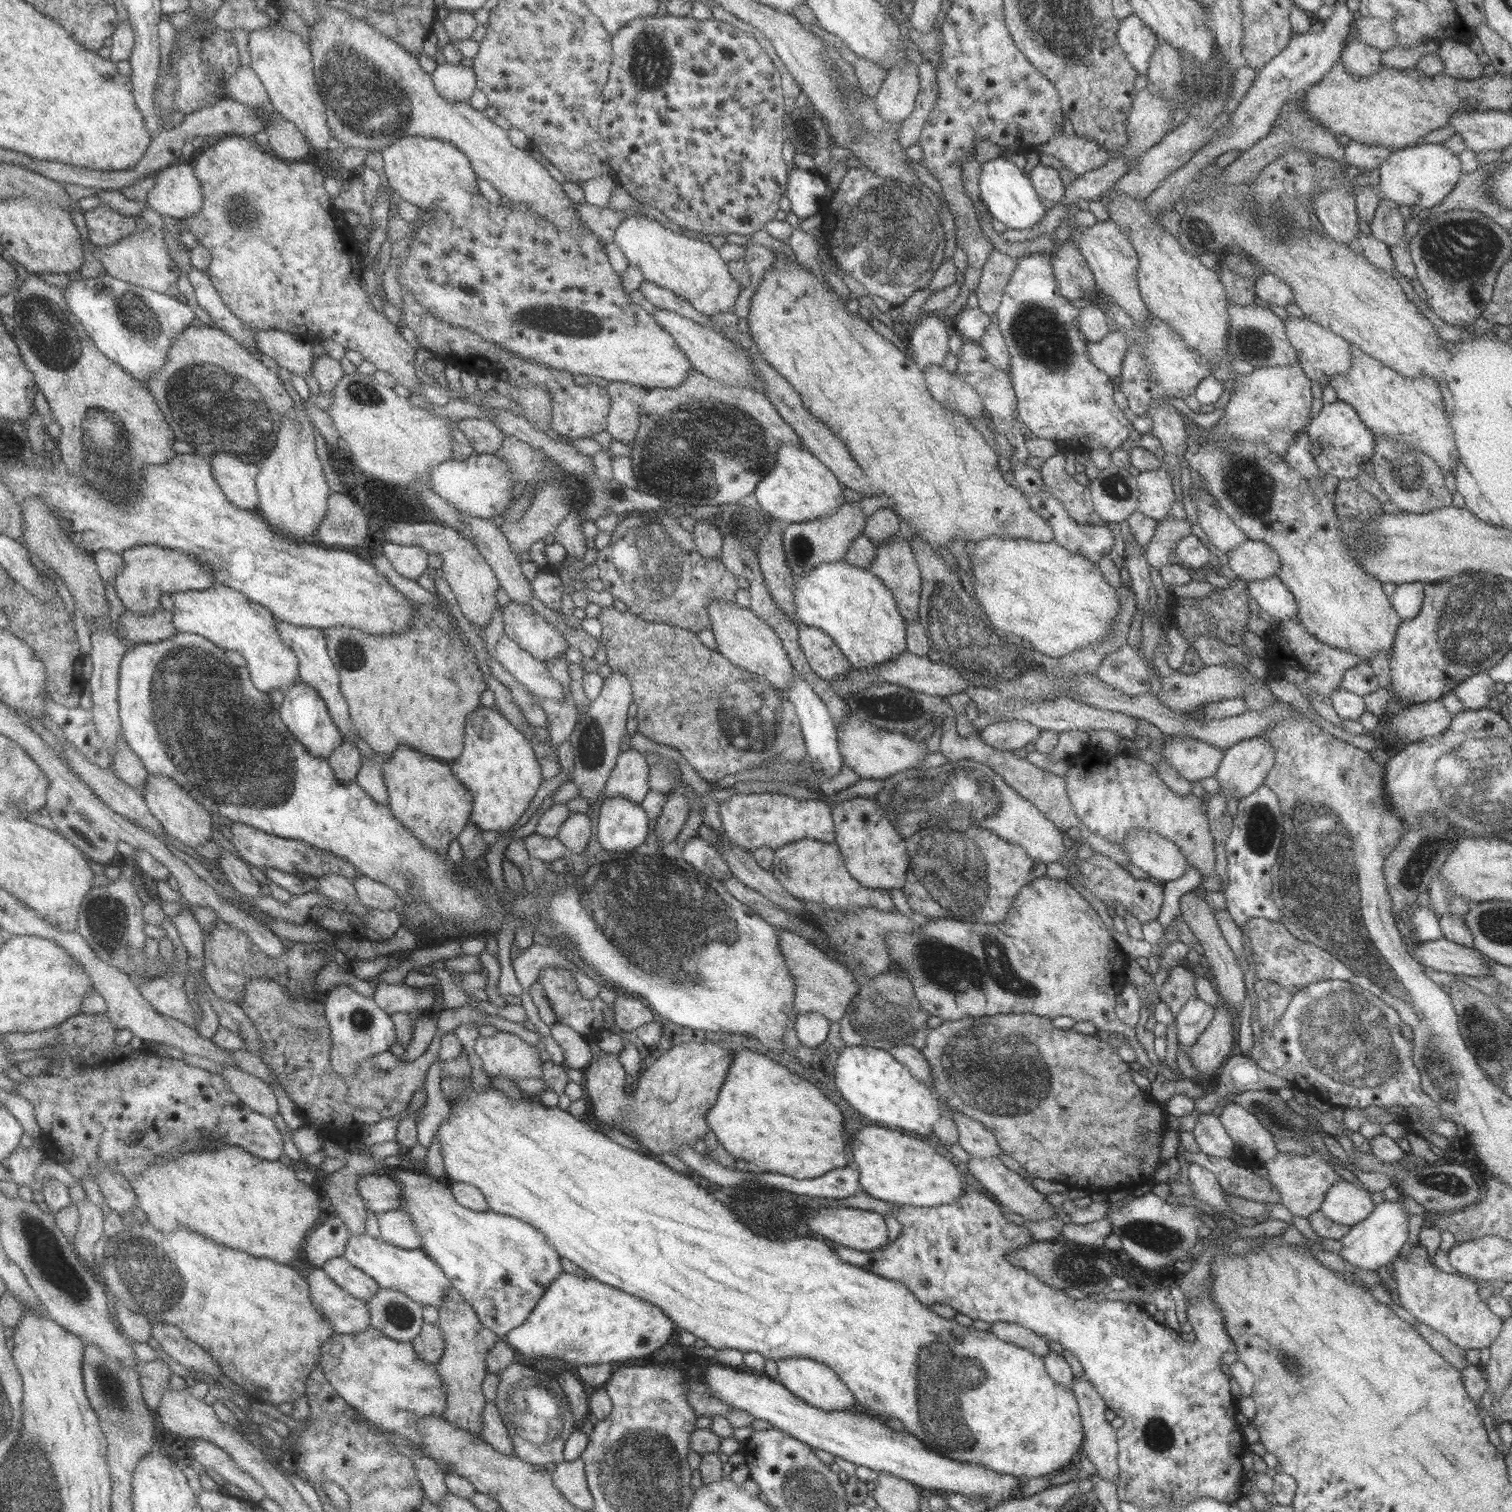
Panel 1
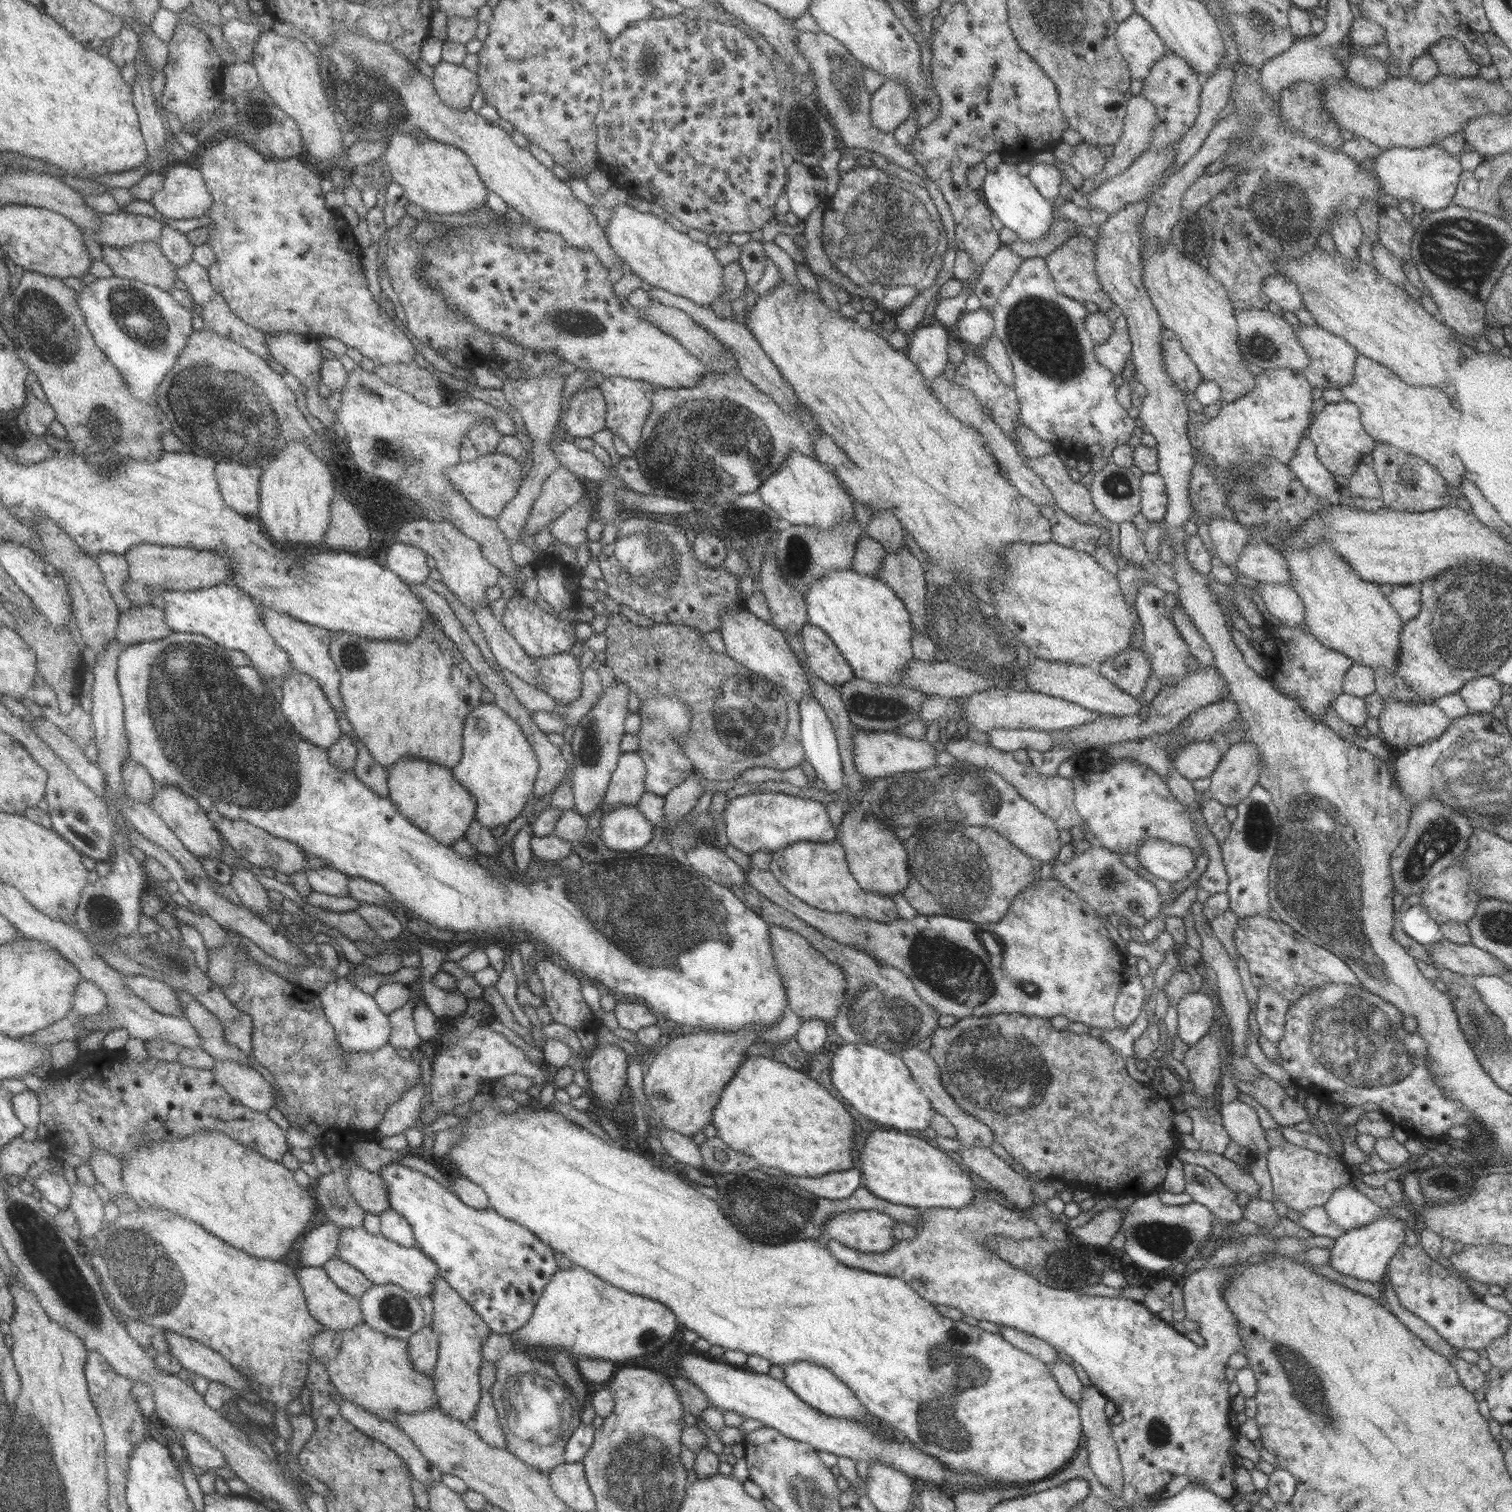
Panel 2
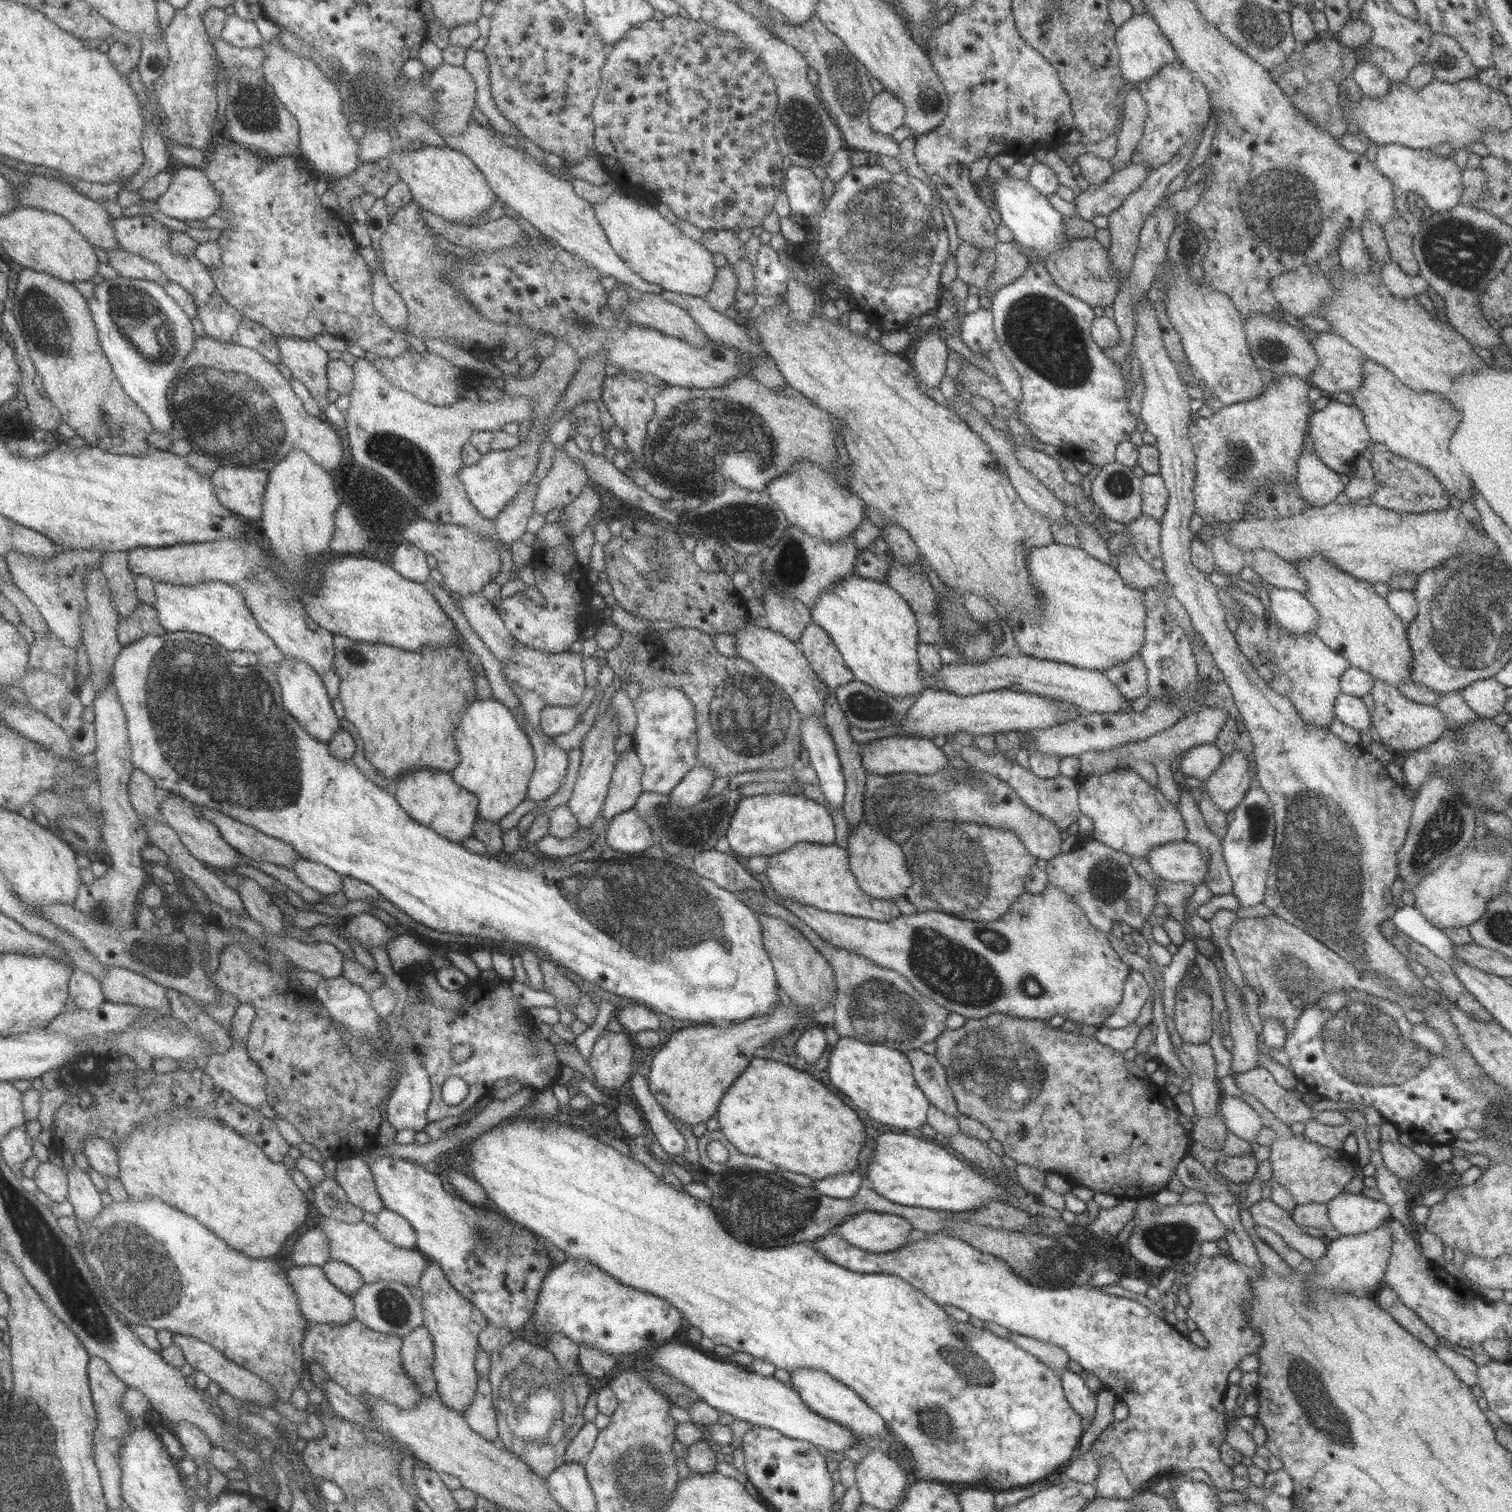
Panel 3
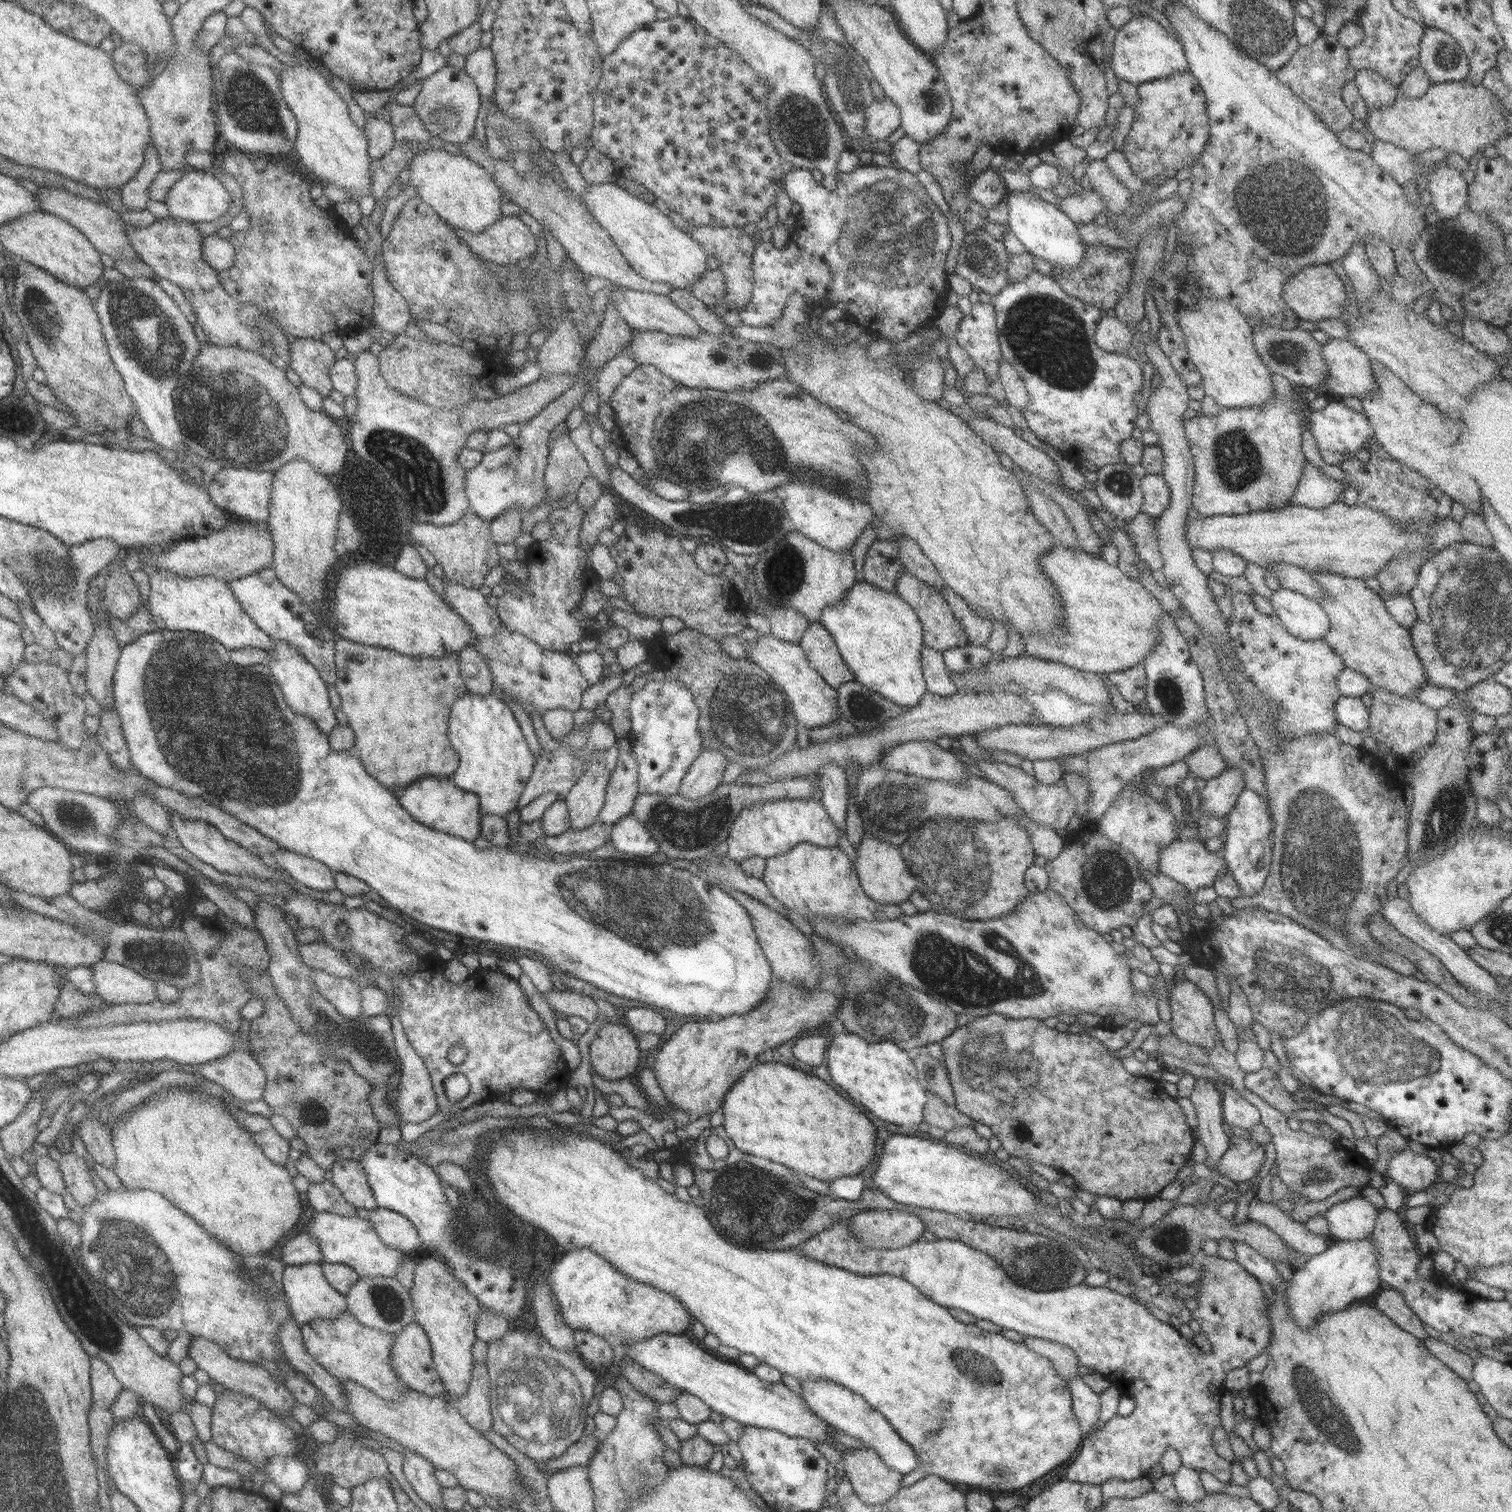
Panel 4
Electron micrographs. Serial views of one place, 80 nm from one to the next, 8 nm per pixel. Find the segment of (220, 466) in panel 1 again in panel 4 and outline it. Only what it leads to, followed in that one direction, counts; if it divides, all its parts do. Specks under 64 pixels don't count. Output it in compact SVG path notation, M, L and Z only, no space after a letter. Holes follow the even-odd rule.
M224 467L215 475L208 485L212 500L226 512L234 516L244 516L252 522L266 522L268 519L270 493L273 487L273 473L268 471Z

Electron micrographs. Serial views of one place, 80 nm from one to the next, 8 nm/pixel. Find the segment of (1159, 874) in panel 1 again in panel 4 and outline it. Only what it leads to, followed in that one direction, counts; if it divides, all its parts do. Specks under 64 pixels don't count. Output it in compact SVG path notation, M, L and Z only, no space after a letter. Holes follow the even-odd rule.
M1193 838L1176 839L1163 849L1158 860L1160 873L1184 884L1190 892L1213 886L1218 875L1229 871L1224 856L1218 857Z

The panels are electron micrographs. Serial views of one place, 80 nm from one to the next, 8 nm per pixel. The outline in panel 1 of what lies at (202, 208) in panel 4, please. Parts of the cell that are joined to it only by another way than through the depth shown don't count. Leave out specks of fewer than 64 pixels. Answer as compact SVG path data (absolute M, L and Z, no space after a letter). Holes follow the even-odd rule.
M189 161L156 172L158 182L148 202L160 215L187 219L204 206L204 193L196 169Z

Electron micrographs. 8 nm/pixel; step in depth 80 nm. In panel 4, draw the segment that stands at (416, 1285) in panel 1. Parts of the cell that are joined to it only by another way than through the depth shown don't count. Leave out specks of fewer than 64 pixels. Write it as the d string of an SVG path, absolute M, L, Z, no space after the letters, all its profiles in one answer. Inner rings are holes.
M315 1212L304 1233L312 1234L318 1240L320 1252L322 1252L322 1263L346 1264L359 1275L361 1281L376 1276L395 1278L400 1265L404 1261L410 1261L410 1256L406 1256L406 1253L388 1248L386 1244L383 1244L378 1234L374 1232L372 1224L364 1218Z

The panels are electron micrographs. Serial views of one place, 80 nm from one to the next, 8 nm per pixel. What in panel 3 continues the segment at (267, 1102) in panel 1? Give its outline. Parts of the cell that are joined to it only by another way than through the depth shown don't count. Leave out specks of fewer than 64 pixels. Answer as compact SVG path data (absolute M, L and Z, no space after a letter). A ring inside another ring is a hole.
M234 1040L226 1054L210 1055L204 1070L219 1089L228 1091L242 1104L257 1109L267 1104L267 1078L264 1071L250 1058L246 1044Z

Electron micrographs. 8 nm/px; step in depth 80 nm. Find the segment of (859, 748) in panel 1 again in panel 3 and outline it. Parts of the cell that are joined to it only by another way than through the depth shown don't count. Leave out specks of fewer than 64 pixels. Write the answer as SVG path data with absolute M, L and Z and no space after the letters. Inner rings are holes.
M880 738L868 742L868 744L860 744L862 765L866 769L867 774L886 774L898 773L918 773L918 774L934 774L942 769L952 768L948 764L946 755L933 744L932 740L924 738Z

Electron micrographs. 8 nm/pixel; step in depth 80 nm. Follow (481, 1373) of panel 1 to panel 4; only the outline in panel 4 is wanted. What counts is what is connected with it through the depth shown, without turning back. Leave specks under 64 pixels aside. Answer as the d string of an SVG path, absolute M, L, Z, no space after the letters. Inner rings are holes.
M428 1256L420 1260L414 1270L414 1285L410 1290L416 1307L416 1323L426 1332L433 1352L433 1361L439 1378L452 1403L456 1403L468 1392L475 1360L472 1345L476 1343L476 1325L481 1315L481 1304L452 1275L446 1262Z

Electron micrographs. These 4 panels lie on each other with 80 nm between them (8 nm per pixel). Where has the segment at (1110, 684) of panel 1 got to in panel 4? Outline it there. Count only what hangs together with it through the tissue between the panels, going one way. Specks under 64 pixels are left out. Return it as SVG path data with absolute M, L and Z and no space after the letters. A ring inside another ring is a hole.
M1142 663L1123 671L1109 672L1107 676L1126 700L1133 704L1146 705L1147 676Z

